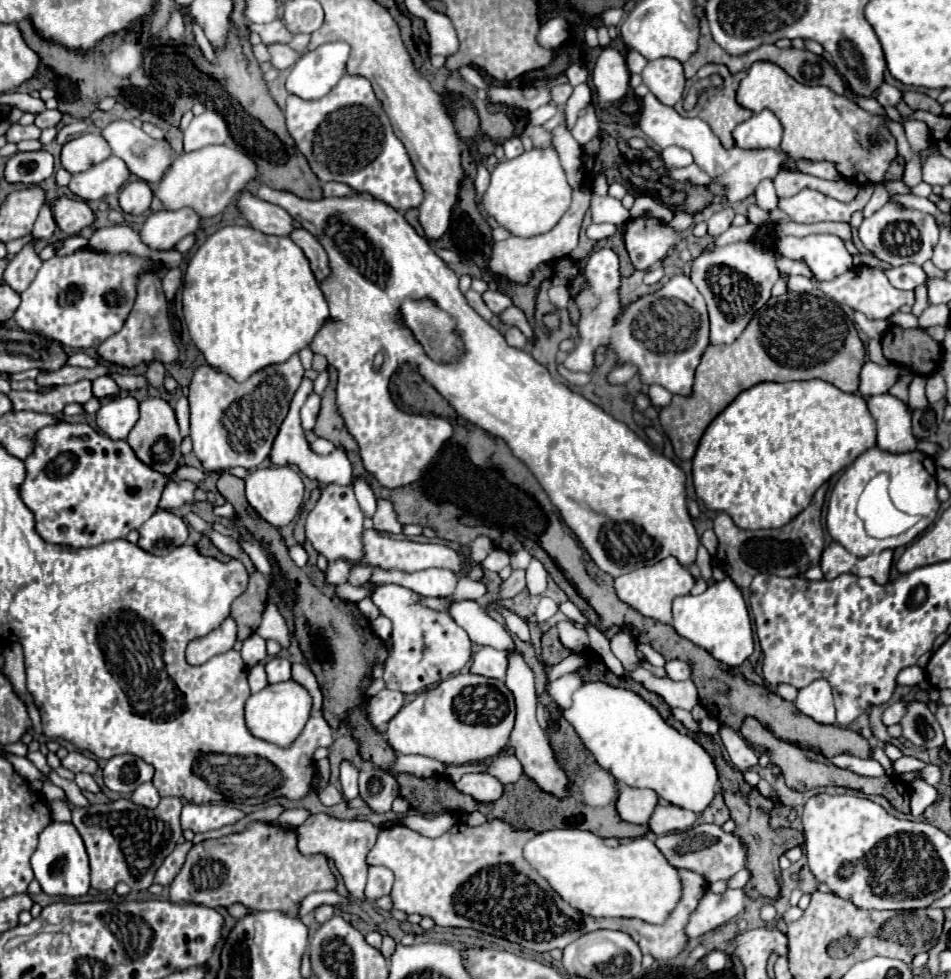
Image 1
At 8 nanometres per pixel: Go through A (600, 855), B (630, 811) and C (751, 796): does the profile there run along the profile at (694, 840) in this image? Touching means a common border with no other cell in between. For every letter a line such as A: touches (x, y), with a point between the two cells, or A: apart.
A: touches (664, 856)
B: apart
C: touches (746, 846)

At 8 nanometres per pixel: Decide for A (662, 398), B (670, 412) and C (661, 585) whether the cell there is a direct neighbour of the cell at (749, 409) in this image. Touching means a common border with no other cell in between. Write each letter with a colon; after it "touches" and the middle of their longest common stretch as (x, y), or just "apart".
A: apart
B: touches (736, 396)
C: apart

